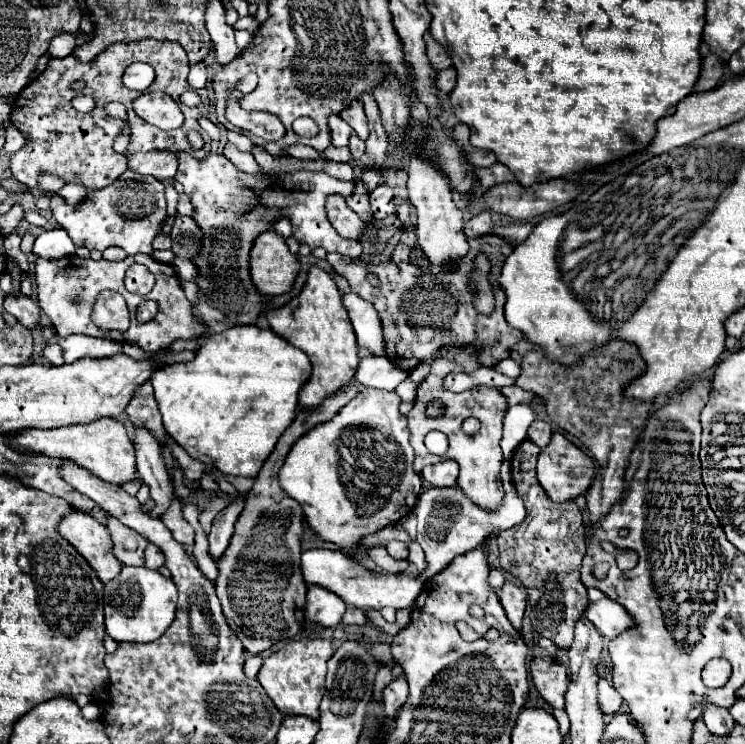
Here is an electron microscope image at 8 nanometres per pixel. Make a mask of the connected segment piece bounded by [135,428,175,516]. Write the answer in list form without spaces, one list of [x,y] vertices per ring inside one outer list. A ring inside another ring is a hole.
[[[137,428],[135,430],[135,452],[137,452],[139,478],[151,488],[151,498],[157,504],[151,514],[161,516],[169,508],[169,502],[175,498],[171,482],[169,482],[169,474],[161,458],[161,446],[149,430]]]

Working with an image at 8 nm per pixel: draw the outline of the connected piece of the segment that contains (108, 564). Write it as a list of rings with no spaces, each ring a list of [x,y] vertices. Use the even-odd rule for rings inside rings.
[[[71,512],[61,518],[57,532],[89,562],[105,584],[117,576],[121,562],[111,552],[111,536],[105,526],[99,526],[89,514]]]

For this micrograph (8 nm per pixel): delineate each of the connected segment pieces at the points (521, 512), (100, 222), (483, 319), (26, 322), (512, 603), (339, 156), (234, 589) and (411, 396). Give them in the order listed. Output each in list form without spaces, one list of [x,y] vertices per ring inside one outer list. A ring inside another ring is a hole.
[[[503,472],[503,502],[497,510],[485,510],[471,502],[459,486],[449,486],[449,488],[427,488],[419,498],[413,508],[413,514],[417,516],[417,542],[421,544],[425,558],[427,558],[427,570],[419,576],[421,582],[431,578],[433,574],[441,572],[455,556],[465,554],[469,550],[475,550],[483,542],[487,542],[489,548],[489,538],[495,532],[507,530],[517,526],[525,518],[525,506],[523,500],[517,496],[509,472]]]
[[[131,170],[123,172],[111,186],[93,190],[75,206],[57,204],[51,208],[57,224],[69,234],[75,246],[89,250],[105,250],[109,246],[123,248],[127,254],[151,254],[153,238],[165,218],[165,186],[153,176],[139,176]]]
[[[471,238],[469,240],[471,250],[469,254],[449,270],[441,270],[437,274],[419,274],[419,268],[409,264],[409,262],[387,262],[387,264],[345,264],[341,254],[327,254],[327,262],[347,278],[349,286],[353,292],[357,292],[361,298],[371,302],[375,310],[381,316],[383,322],[383,334],[389,340],[391,348],[389,354],[397,354],[397,366],[403,370],[415,368],[421,362],[429,362],[435,358],[437,350],[449,342],[467,342],[471,346],[481,348],[481,362],[485,366],[495,366],[497,362],[509,358],[509,348],[517,344],[523,334],[509,328],[505,318],[503,318],[503,304],[505,304],[505,294],[495,286],[495,310],[491,316],[483,316],[481,312],[475,310],[473,306],[473,292],[469,290],[469,276],[473,270],[473,262],[479,254],[499,254],[499,264],[505,262],[505,252],[497,252],[497,248],[489,248],[485,240]],[[367,272],[373,272],[379,278],[379,286],[373,286],[365,280]]]
[[[23,294],[19,296],[7,296],[5,298],[5,310],[17,318],[19,324],[23,324],[27,330],[35,330],[41,326],[41,310],[33,298],[27,298]]]
[[[505,582],[501,592],[497,592],[497,598],[505,610],[505,616],[513,624],[513,628],[521,632],[521,620],[523,620],[523,612],[525,612],[525,604],[527,604],[525,592],[519,586],[515,586],[513,582]]]
[[[329,146],[329,148],[323,152],[321,159],[331,162],[349,162],[349,160],[351,160],[351,154],[349,154],[349,148]]]
[[[349,386],[327,398],[315,410],[299,410],[293,424],[283,432],[275,450],[265,460],[261,472],[255,478],[253,488],[247,494],[245,508],[235,524],[233,538],[221,558],[215,560],[219,576],[215,580],[217,596],[223,606],[229,628],[243,642],[249,654],[261,654],[281,640],[293,638],[303,628],[303,610],[307,584],[303,582],[299,556],[303,536],[303,510],[289,498],[281,486],[277,472],[283,466],[291,446],[317,424],[329,422],[349,400],[357,396],[357,388]]]
[[[407,378],[397,386],[395,392],[401,400],[415,400],[415,390],[417,390],[417,384],[411,378]]]

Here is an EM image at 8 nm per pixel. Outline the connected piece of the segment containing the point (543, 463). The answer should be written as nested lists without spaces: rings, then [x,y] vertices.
[[[559,432],[553,434],[553,440],[549,442],[549,446],[545,446],[539,454],[537,480],[553,502],[567,502],[585,494],[593,482],[593,476],[595,476],[595,462]]]

